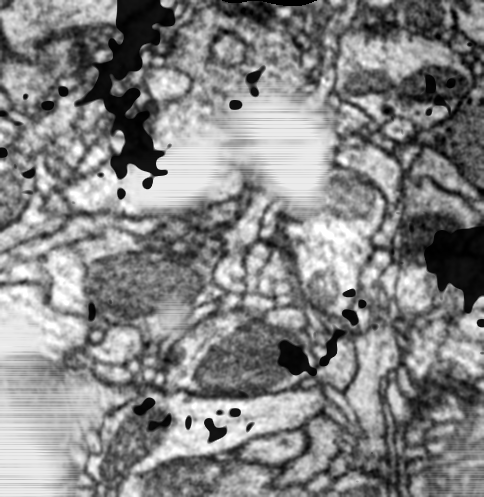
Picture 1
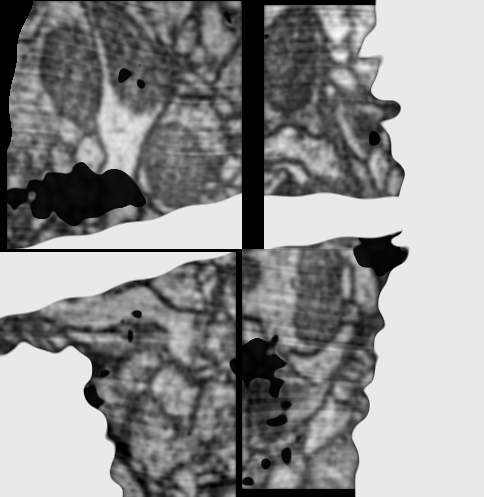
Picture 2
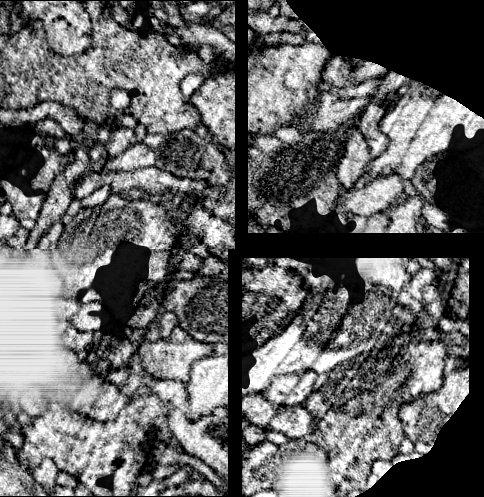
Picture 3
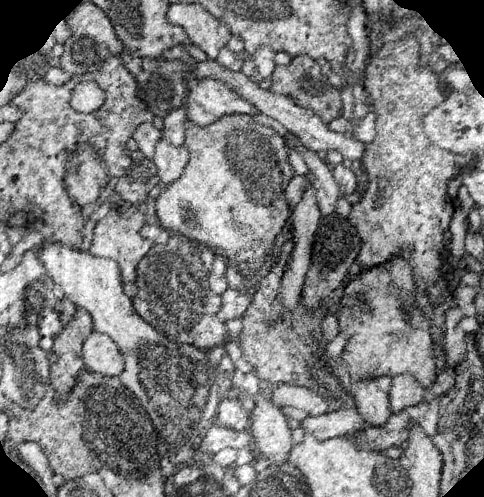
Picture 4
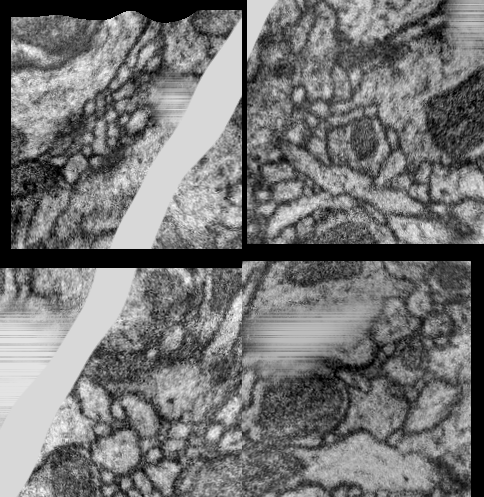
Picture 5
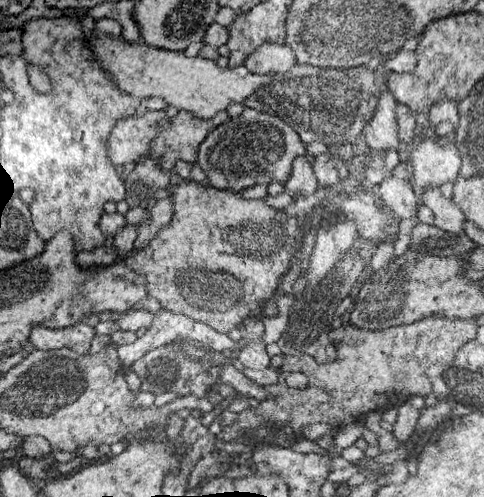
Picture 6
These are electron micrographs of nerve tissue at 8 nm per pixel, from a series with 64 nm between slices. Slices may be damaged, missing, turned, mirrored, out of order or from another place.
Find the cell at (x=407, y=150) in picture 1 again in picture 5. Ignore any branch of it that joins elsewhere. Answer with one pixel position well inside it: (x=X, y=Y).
(x=419, y=192)

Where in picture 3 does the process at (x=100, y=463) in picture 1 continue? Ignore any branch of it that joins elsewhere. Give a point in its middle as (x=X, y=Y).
(x=342, y=320)

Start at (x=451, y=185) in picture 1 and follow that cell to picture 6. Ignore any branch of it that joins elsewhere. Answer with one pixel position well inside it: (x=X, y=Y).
(x=77, y=336)

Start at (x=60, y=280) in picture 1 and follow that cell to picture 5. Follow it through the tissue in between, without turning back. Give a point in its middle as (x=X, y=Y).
(x=142, y=416)

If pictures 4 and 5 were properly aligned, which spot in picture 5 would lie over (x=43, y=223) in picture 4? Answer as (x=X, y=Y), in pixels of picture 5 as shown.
(x=440, y=458)

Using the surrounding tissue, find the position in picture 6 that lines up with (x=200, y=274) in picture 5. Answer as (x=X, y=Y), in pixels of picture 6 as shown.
(x=340, y=323)

